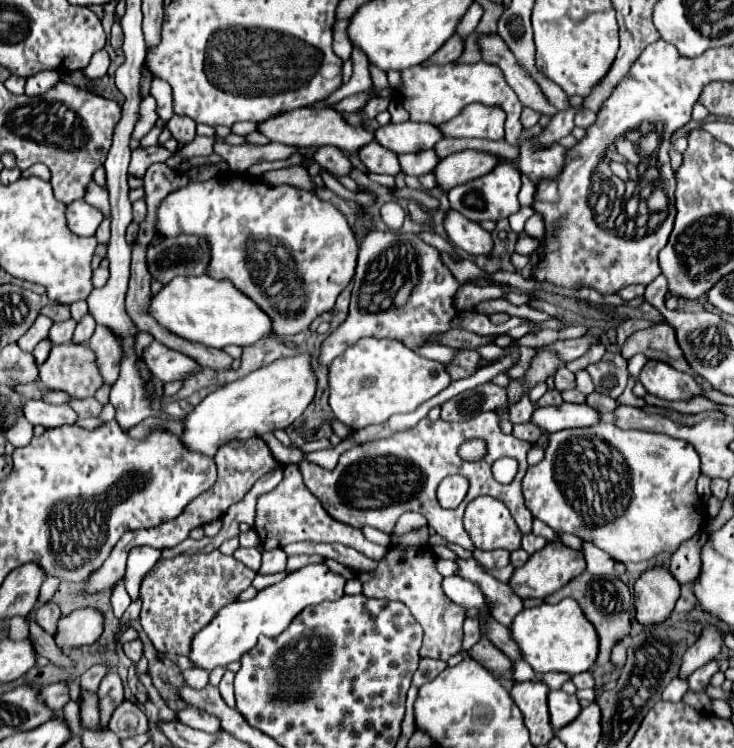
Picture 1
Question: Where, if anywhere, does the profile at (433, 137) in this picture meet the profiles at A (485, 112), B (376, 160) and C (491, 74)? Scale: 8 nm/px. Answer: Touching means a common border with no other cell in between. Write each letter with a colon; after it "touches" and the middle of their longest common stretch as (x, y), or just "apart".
A: touches (440, 130)
B: touches (385, 147)
C: touches (423, 121)

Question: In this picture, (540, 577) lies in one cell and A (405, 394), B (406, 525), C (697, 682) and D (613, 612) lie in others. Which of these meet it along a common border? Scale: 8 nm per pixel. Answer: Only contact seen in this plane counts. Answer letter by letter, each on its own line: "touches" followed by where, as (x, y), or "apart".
A: apart
B: apart
C: apart
D: touches (564, 585)

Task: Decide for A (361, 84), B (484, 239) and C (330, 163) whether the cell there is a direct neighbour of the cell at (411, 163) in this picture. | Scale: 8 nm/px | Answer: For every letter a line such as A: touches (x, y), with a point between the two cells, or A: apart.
A: apart
B: apart
C: apart

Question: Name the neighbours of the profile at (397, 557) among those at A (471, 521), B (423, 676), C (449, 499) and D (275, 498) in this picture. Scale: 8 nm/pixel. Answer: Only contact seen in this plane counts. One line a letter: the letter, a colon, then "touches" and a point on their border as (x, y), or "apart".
A: apart
B: touches (433, 658)
C: apart
D: touches (344, 545)

